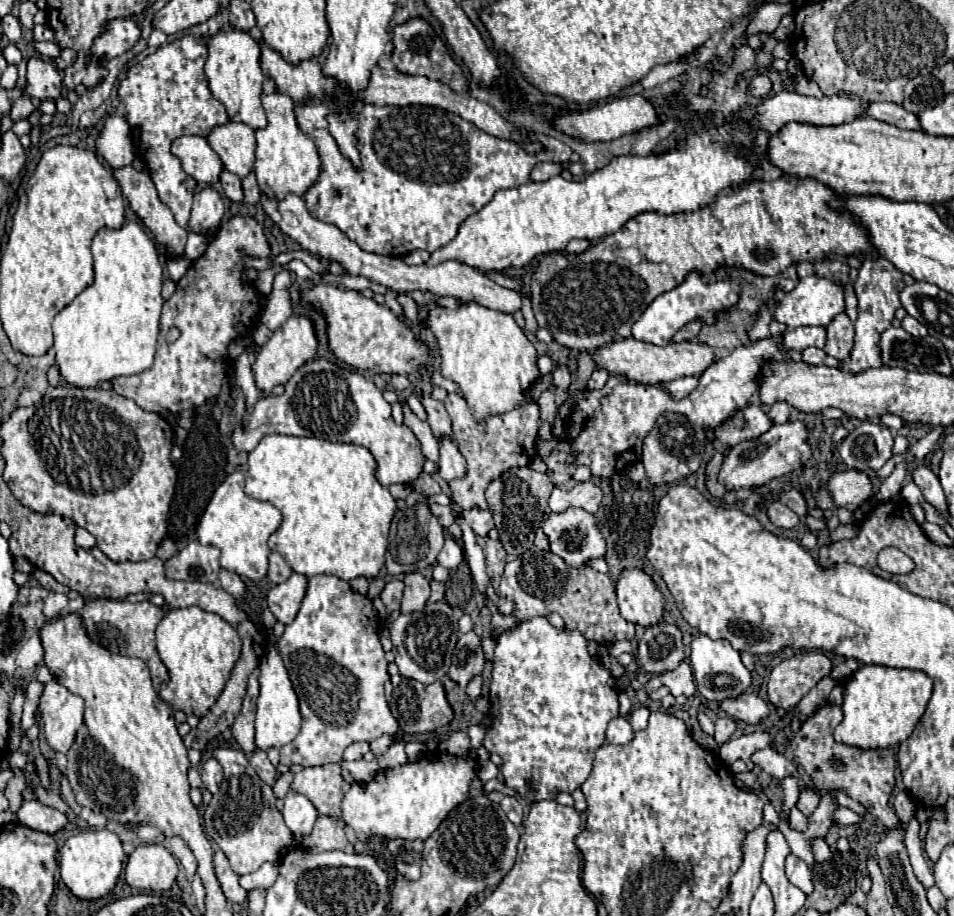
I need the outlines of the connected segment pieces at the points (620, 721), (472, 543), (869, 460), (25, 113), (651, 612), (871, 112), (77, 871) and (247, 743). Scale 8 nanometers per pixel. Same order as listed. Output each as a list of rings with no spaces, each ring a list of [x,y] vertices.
[[[613,718],[607,726],[607,742],[609,744],[627,744],[633,740],[633,728],[627,718]]]
[[[457,514],[457,524],[459,524],[461,530],[463,530],[465,560],[467,560],[469,568],[471,568],[471,574],[473,574],[473,578],[475,578],[475,582],[477,582],[479,592],[485,594],[485,586],[487,586],[487,582],[489,582],[489,576],[487,576],[487,572],[485,572],[485,556],[483,556],[483,550],[481,550],[481,546],[477,546],[477,540],[475,540],[473,530],[469,528],[469,524],[467,524],[459,514]]]
[[[865,420],[839,446],[839,454],[847,468],[879,470],[889,458],[893,436],[887,426]]]
[[[23,96],[23,98],[15,100],[15,104],[13,104],[13,108],[11,108],[9,116],[11,116],[11,120],[13,120],[13,122],[17,122],[17,120],[23,120],[23,118],[29,118],[29,114],[31,114],[31,112],[33,112],[31,98],[29,98],[29,96]]]
[[[625,568],[619,574],[615,588],[625,620],[639,626],[653,626],[663,620],[663,596],[653,578],[641,568]]]
[[[871,102],[867,108],[867,116],[883,120],[887,124],[893,124],[897,128],[903,130],[923,130],[919,124],[917,114],[911,114],[907,110],[903,110],[903,106],[893,104],[893,102]]]
[[[87,830],[75,836],[69,836],[61,848],[61,880],[71,890],[73,896],[83,900],[105,898],[117,884],[127,854],[123,852],[121,840],[109,830]]]
[[[259,668],[249,676],[249,684],[247,684],[247,694],[243,698],[243,708],[241,714],[237,716],[235,724],[233,724],[233,738],[239,742],[241,750],[245,754],[251,754],[255,750],[255,710],[257,710],[257,694],[259,694]]]

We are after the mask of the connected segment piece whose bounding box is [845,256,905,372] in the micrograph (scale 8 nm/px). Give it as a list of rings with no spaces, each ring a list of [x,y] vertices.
[[[867,256],[863,260],[859,278],[855,282],[855,294],[859,298],[859,318],[855,320],[855,346],[851,350],[849,360],[845,362],[847,372],[863,372],[867,368],[883,366],[877,342],[879,342],[881,334],[891,326],[891,322],[895,318],[895,310],[901,308],[899,292],[903,288],[905,288],[903,274],[887,258]]]

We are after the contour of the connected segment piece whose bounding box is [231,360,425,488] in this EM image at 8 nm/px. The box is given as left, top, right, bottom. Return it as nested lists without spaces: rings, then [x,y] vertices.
[[[311,360],[301,366],[285,384],[281,396],[263,396],[249,408],[247,420],[233,428],[233,448],[251,452],[267,434],[315,436],[329,442],[347,442],[365,446],[377,460],[377,480],[387,488],[391,484],[413,484],[423,472],[425,456],[411,428],[395,424],[391,406],[381,396],[381,390],[361,374],[339,368],[327,360]]]

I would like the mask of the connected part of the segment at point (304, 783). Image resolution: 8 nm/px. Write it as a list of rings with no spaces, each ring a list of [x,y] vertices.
[[[339,764],[305,768],[293,776],[291,788],[307,796],[319,814],[337,816],[341,820],[341,800],[349,790],[349,784],[341,778]]]

